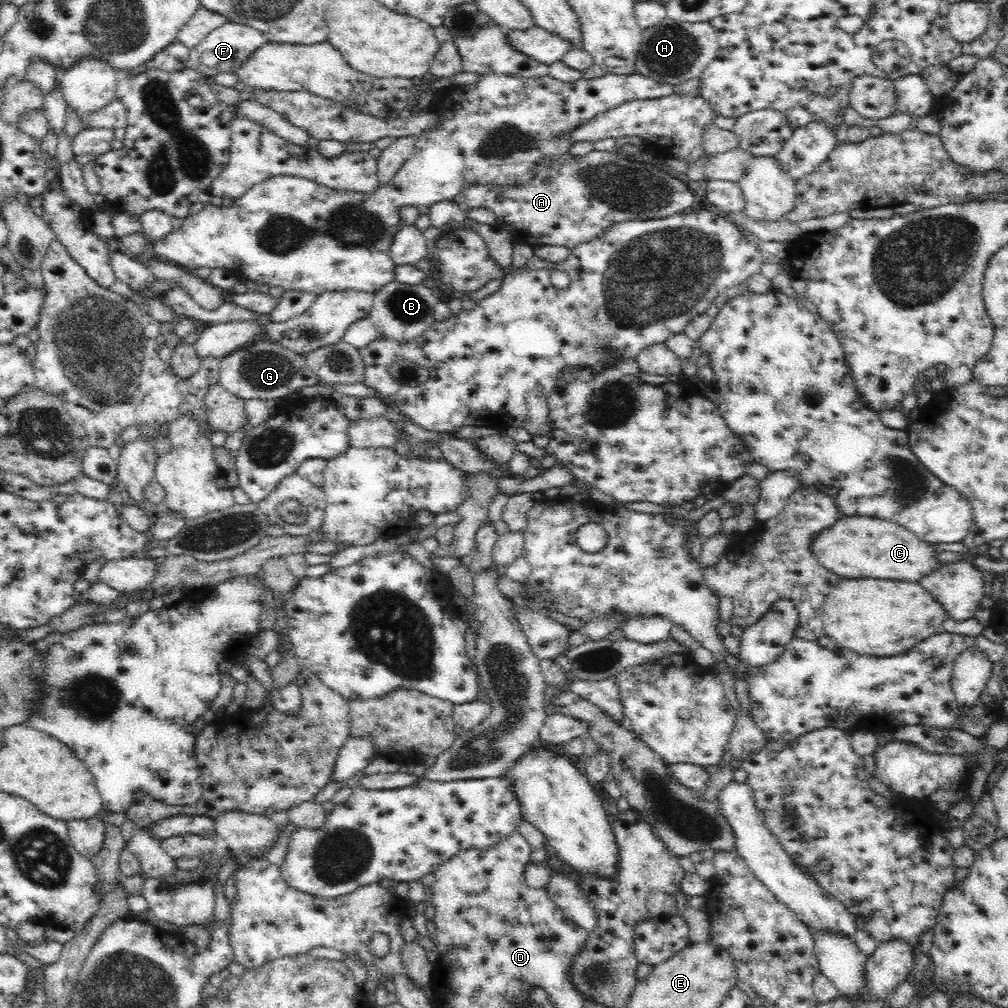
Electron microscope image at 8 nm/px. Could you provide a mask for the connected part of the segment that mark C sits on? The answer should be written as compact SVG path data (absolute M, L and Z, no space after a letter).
M846 516L836 520L836 524L816 536L812 542L812 553L814 557L824 565L824 568L836 573L842 579L867 579L898 580L900 582L918 582L918 584L929 575L932 575L940 566L938 561L940 549L936 545L920 540L915 534L894 522L878 520L868 516Z

